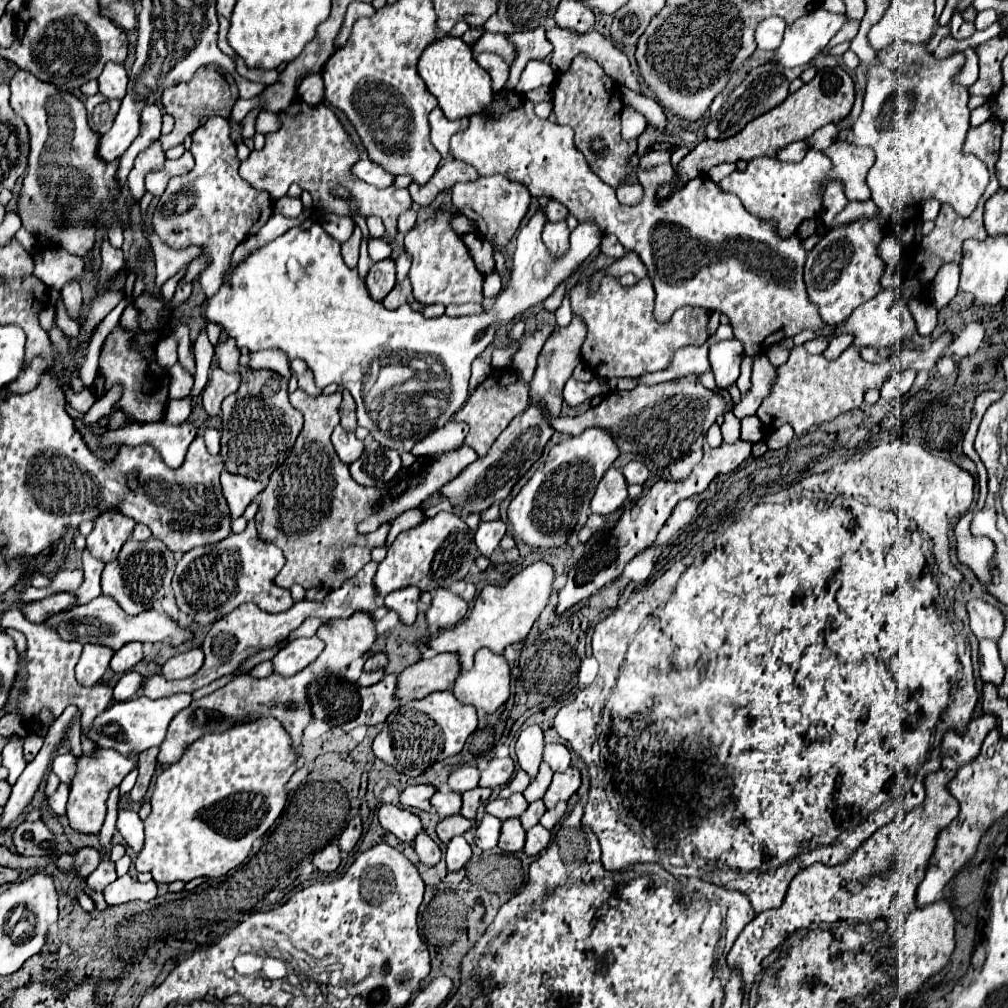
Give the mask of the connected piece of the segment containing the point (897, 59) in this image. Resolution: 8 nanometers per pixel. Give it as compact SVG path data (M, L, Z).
M888 45L878 51L880 65L868 69L868 85L864 95L862 113L854 121L854 145L866 145L874 149L876 163L868 173L868 187L872 191L872 201L880 209L880 217L888 223L894 223L904 217L906 211L914 205L922 205L926 199L938 199L940 203L948 203L960 217L970 217L976 209L978 199L982 197L990 173L978 157L962 155L962 141L966 137L966 129L970 129L968 117L968 87L958 85L952 77L962 69L964 55L952 55L944 61L938 61L932 53L922 45Z

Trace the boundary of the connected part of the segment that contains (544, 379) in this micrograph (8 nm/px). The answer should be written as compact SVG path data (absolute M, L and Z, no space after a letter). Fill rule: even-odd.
M578 317L572 319L572 323L568 327L560 327L542 347L540 355L538 355L538 365L534 371L534 377L530 381L530 389L534 393L534 397L542 397L546 409L550 411L550 415L560 415L560 407L562 407L562 387L564 383L570 379L574 367L580 363L580 343L582 337L586 337L586 327L582 325L582 321L578 321Z

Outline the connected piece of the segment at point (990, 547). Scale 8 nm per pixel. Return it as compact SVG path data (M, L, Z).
M968 511L966 515L962 515L954 527L954 537L956 537L956 555L958 561L968 565L978 579L982 581L982 585L986 587L986 583L990 581L990 557L994 553L994 543L988 537L976 537L970 533L970 519L972 519L974 511Z

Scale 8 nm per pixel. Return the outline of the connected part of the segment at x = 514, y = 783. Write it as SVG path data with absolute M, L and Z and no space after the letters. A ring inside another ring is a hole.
M516 769L514 777L500 789L500 797L508 799L512 793L522 793L528 783L530 783L530 777L526 773L522 773L522 769Z

